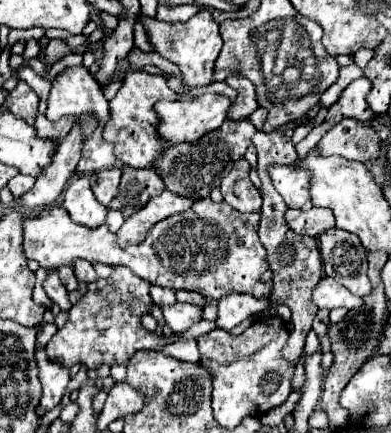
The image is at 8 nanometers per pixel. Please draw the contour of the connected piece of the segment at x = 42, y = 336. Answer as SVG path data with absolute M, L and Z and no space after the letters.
M41 323L37 327L37 339L36 343L41 347L45 347L48 341L57 332L57 326L55 324Z

